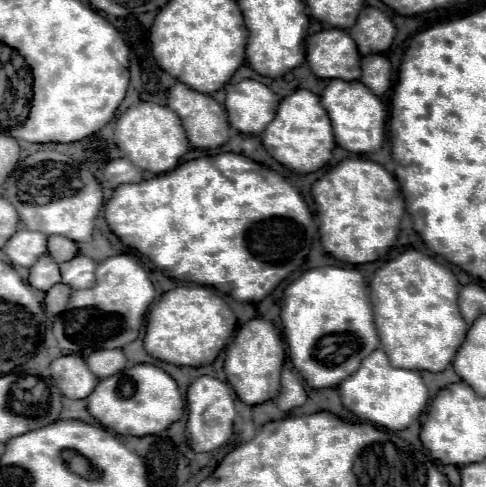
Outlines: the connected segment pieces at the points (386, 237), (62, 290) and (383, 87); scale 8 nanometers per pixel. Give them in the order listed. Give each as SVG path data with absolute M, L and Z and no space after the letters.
M346 158L312 184L324 250L340 262L374 262L394 244L404 214L404 196L396 178L368 158Z
M56 284L46 292L46 310L52 314L62 314L66 310L66 304L70 300L72 288L66 284Z
M370 54L362 58L362 84L372 88L376 96L382 96L390 88L390 62L382 54Z

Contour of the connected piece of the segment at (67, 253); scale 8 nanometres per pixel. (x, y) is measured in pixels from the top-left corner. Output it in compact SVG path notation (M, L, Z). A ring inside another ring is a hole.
M50 236L48 254L52 256L52 260L56 260L60 264L64 260L72 260L78 254L78 246L74 240L70 240L66 236Z

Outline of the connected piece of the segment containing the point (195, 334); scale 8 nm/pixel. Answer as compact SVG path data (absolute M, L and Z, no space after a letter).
M178 286L162 294L148 312L144 348L150 356L176 366L202 366L216 360L236 330L236 316L230 306L208 286Z

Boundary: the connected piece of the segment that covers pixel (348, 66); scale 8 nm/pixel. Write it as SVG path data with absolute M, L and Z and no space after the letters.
M326 28L306 40L308 64L318 78L360 78L360 54L346 30Z

